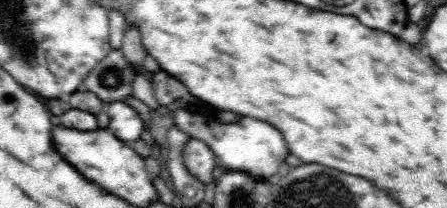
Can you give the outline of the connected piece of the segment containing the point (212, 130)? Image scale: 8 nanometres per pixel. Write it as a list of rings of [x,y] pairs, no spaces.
[[[187,109],[175,111],[175,125],[185,131],[187,135],[191,135],[193,139],[203,141],[207,147],[211,147],[211,151],[217,157],[219,167],[225,167],[227,171],[245,171],[245,173],[255,173],[259,177],[271,179],[271,175],[279,175],[285,155],[285,145],[283,145],[283,135],[273,129],[271,125],[251,119],[251,117],[243,117],[237,119],[235,123],[227,123],[227,125],[211,125],[207,119],[201,119],[199,115],[193,115]]]

